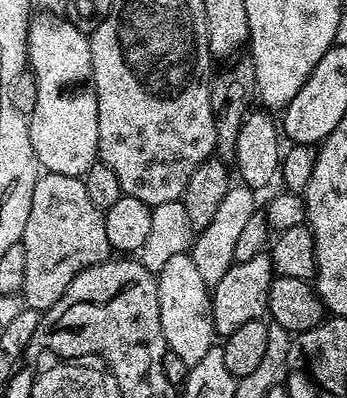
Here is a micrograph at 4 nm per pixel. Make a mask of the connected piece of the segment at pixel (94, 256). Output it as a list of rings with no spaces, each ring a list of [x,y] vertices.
[[[40,173],[37,184],[33,188],[33,204],[29,204],[29,220],[25,220],[23,247],[25,248],[25,284],[22,288],[23,304],[28,310],[44,311],[49,309],[73,284],[73,280],[85,268],[93,264],[101,264],[112,257],[109,235],[105,232],[104,211],[89,200],[89,192],[85,192],[82,177],[74,178],[64,174]]]

